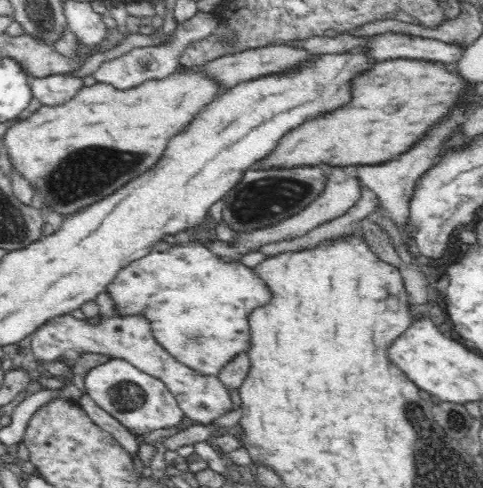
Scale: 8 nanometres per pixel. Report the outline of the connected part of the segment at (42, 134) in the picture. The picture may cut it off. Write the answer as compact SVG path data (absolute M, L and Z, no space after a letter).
M178 68L163 79L150 79L132 89L120 90L106 83L82 88L80 92L60 105L44 105L30 120L24 120L10 128L6 136L6 148L14 164L22 174L44 194L36 202L46 198L50 206L62 216L74 214L80 206L88 207L116 192L133 177L148 171L168 148L169 140L185 129L202 108L228 87L219 86L213 78L191 68Z

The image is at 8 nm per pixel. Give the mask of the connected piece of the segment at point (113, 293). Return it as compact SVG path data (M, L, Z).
M178 237L178 244L159 240L151 252L123 268L105 292L112 299L117 317L145 316L151 322L151 331L160 346L188 368L202 375L220 376L220 372L234 360L234 356L247 354L248 332L244 332L244 312L264 304L268 292L260 280L252 280L248 266L238 261L225 262L210 249L202 248L198 242Z

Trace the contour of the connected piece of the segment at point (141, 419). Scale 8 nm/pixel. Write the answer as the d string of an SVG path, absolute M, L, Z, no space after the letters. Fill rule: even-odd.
M112 357L106 368L94 368L86 376L86 390L100 408L106 410L140 438L162 428L168 430L177 427L186 418L176 397L169 392L164 382L136 368L130 361L120 360L119 357Z

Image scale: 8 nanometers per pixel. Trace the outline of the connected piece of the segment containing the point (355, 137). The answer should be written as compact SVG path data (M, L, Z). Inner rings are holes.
M416 60L377 62L352 82L356 84L356 96L352 96L348 104L342 104L336 112L328 112L328 116L316 116L316 120L308 120L308 124L288 132L276 146L276 152L256 166L262 170L290 170L318 164L358 166L388 162L394 156L408 152L434 122L446 116L464 88L464 82L458 76L436 64L422 64Z

